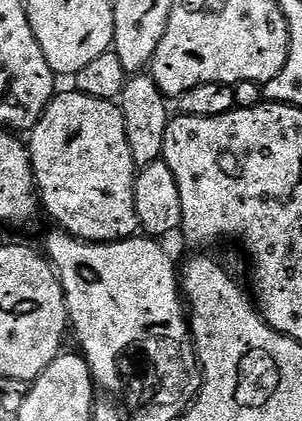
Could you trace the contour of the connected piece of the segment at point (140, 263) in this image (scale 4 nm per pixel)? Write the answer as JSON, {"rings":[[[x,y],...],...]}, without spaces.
{"rings":[[[55,229],[47,239],[45,254],[59,272],[73,337],[75,335],[79,341],[78,350],[87,360],[92,379],[104,392],[111,393],[115,355],[119,355],[127,343],[135,343],[135,339],[151,339],[151,335],[171,335],[171,339],[179,339],[179,335],[183,335],[183,326],[189,322],[177,263],[175,267],[170,253],[159,243],[162,242],[151,237],[132,237],[116,243],[85,243],[62,229]]]}

